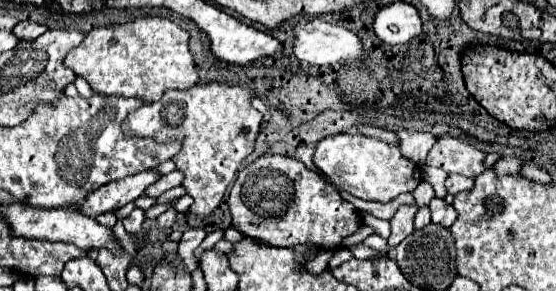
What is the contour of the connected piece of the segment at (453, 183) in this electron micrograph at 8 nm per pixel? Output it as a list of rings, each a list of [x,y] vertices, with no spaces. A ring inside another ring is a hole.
[[[451,174],[451,176],[447,178],[445,186],[447,186],[447,192],[449,192],[449,194],[457,194],[457,192],[461,192],[461,190],[471,190],[471,188],[473,188],[473,178],[465,178],[465,176],[461,176],[461,174]]]

